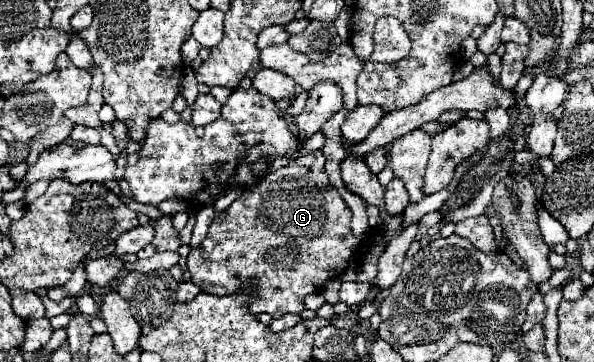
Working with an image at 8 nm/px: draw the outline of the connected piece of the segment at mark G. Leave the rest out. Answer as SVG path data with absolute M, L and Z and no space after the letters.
M317 149L305 157L291 161L287 167L281 167L273 173L267 173L251 189L231 203L229 209L215 215L209 225L209 233L201 243L201 249L191 249L187 257L187 269L191 273L191 283L199 285L203 293L209 295L229 295L253 281L257 285L255 297L251 299L251 313L269 313L273 319L279 319L287 313L301 313L303 297L309 293L319 293L323 285L347 269L349 257L357 251L357 237L353 235L351 225L352 212L329 183L327 173L323 171L325 157Z

